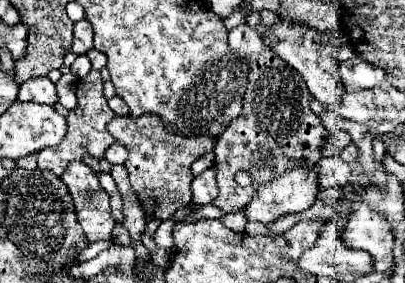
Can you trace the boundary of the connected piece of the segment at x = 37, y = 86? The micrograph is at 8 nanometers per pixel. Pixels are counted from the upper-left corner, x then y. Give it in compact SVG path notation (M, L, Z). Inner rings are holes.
M36 77L20 85L18 101L34 101L42 105L54 105L56 103L56 87L48 77Z

